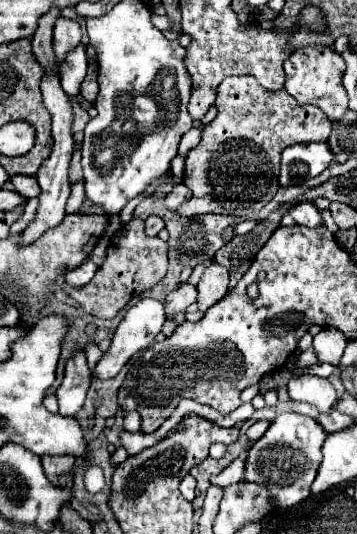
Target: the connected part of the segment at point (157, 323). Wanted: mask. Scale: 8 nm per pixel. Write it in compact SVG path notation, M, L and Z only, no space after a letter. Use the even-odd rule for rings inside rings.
M142 298L138 304L134 304L134 306L126 312L126 316L124 316L124 320L120 322L118 330L114 332L110 348L106 350L106 354L102 356L102 360L96 364L96 368L92 370L92 380L108 380L108 378L116 376L116 374L122 370L122 366L124 366L136 352L146 350L148 346L152 346L154 336L162 330L164 320L166 320L166 316L164 316L164 306L162 306L162 302L152 300L152 298Z

